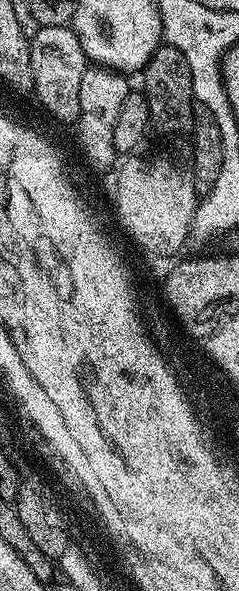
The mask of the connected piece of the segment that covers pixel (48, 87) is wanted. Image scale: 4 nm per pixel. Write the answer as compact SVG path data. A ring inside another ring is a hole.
M41 26L35 36L30 37L32 54L32 78L34 79L33 95L38 96L42 108L50 116L55 116L62 124L73 125L80 114L80 78L84 78L88 61L80 46L80 38L70 26Z

